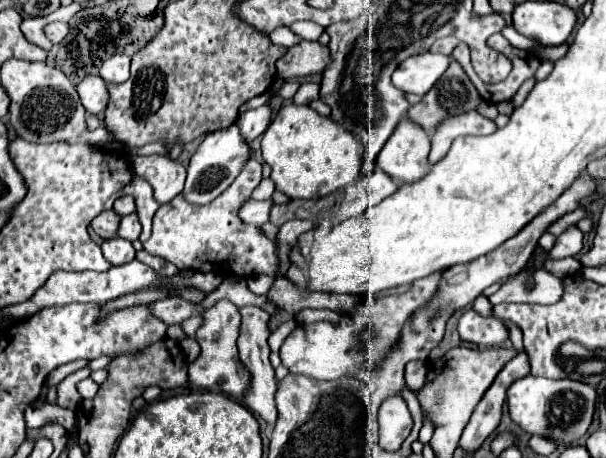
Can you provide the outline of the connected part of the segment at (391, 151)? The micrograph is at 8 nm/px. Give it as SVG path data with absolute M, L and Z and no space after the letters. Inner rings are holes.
M402 119L390 135L386 147L380 151L378 167L396 183L412 183L428 173L428 153L428 133L410 119Z

